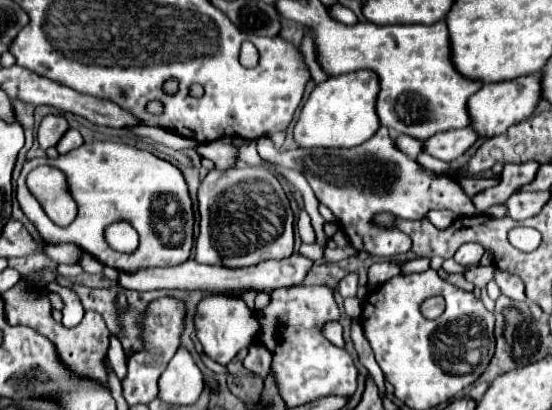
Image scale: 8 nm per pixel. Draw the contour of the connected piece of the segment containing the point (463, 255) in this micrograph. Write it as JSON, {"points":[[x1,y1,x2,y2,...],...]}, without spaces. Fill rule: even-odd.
{"points":[[469,242,469,244,463,244,457,252,455,252,455,262,459,262,459,264,465,264,465,266,469,266,469,264,475,264,475,262,479,262,481,260,481,256,483,256,483,246,481,244,475,244,475,242]]}

